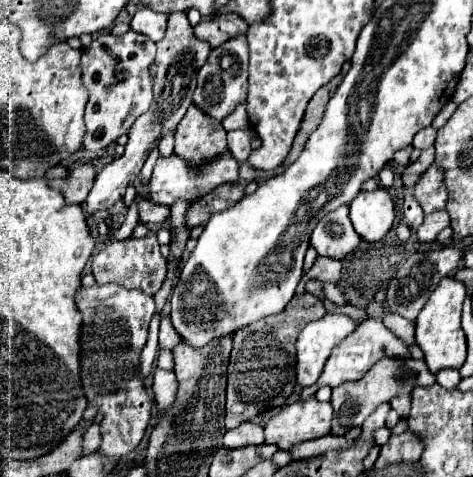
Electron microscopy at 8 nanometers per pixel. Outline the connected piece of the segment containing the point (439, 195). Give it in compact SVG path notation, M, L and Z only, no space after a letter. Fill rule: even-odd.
M430 166L428 172L424 172L424 176L416 182L414 198L426 214L446 208L444 200L448 200L448 194L444 188L444 174L438 166Z

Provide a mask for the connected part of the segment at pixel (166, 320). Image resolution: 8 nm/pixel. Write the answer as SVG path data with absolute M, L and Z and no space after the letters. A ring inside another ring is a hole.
M164 316L160 322L160 348L174 348L180 342L180 336L176 336L176 330L172 328L170 316Z

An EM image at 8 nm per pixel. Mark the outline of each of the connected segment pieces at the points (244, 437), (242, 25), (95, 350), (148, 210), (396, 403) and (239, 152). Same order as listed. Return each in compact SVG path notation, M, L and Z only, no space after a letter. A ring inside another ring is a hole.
M244 422L234 430L228 430L224 434L224 448L230 446L248 446L248 444L262 444L264 434L262 434L262 426L254 424L254 422Z
M222 14L212 18L202 18L200 24L194 26L194 34L200 40L208 40L212 48L222 44L224 40L234 38L236 34L244 34L248 24L238 14Z
M104 284L92 288L78 288L76 290L76 308L82 312L82 328L80 328L80 382L86 394L88 404L98 408L102 414L100 434L102 442L98 454L106 460L122 458L130 454L142 440L146 428L150 426L152 408L154 408L154 394L146 388L146 382L140 374L140 354L146 346L148 338L148 324L154 314L154 298L146 296L140 290L128 290L118 284Z
M136 194L136 204L138 204L140 222L144 222L144 224L160 224L170 216L170 208L168 206L152 204L148 198L144 198L140 194Z
M402 394L402 396L396 396L392 402L390 402L392 410L396 410L402 418L406 418L410 414L410 394Z
M250 128L230 130L228 132L228 150L232 152L232 156L238 162L248 160L250 152L252 152L252 132L250 132Z

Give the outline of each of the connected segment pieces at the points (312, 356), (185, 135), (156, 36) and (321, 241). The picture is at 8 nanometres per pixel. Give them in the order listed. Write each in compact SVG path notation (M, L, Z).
M324 314L320 320L306 324L296 342L296 382L310 386L318 380L332 348L356 330L352 318L344 314Z
M190 104L184 120L176 128L174 152L190 164L212 160L226 150L226 130L218 120L204 116L196 104Z
M140 8L134 18L132 18L132 24L130 28L134 32L140 32L144 36L148 36L150 40L158 42L164 38L164 32L166 32L166 14L160 14L160 12L154 12L150 8Z
M340 206L326 214L310 236L310 246L328 258L342 260L350 254L360 242L360 236L354 232L352 222L348 218L348 206Z

